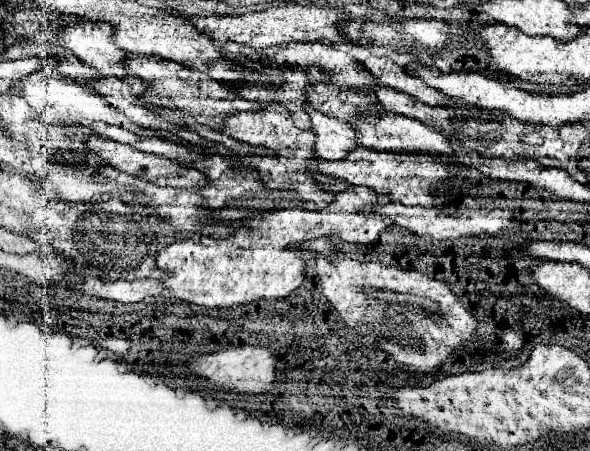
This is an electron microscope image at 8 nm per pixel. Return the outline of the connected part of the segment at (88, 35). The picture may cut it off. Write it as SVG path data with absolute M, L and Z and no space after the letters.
M81 20L68 21L66 28L58 32L58 44L66 50L72 50L72 54L77 56L82 64L96 68L102 76L126 78L128 74L122 66L122 60L128 58L128 54L118 50L118 46L114 44L114 40L110 40L110 36L114 36L114 28L110 28L110 24Z

